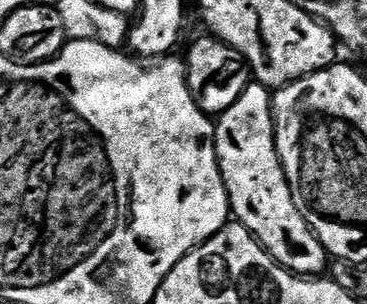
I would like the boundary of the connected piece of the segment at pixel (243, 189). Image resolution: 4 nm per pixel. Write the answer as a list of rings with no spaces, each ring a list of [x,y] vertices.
[[[251,82],[244,90],[244,94],[240,94],[240,98],[236,98],[236,102],[217,117],[214,145],[218,155],[218,165],[226,183],[226,193],[230,196],[230,210],[236,217],[237,223],[243,224],[260,241],[276,264],[283,264],[290,272],[297,272],[299,276],[307,278],[314,278],[325,273],[322,271],[325,268],[327,271],[328,268],[327,250],[318,241],[316,233],[308,226],[304,214],[296,210],[296,202],[292,198],[286,171],[282,169],[282,160],[278,157],[274,141],[274,109],[271,89],[260,83]]]

